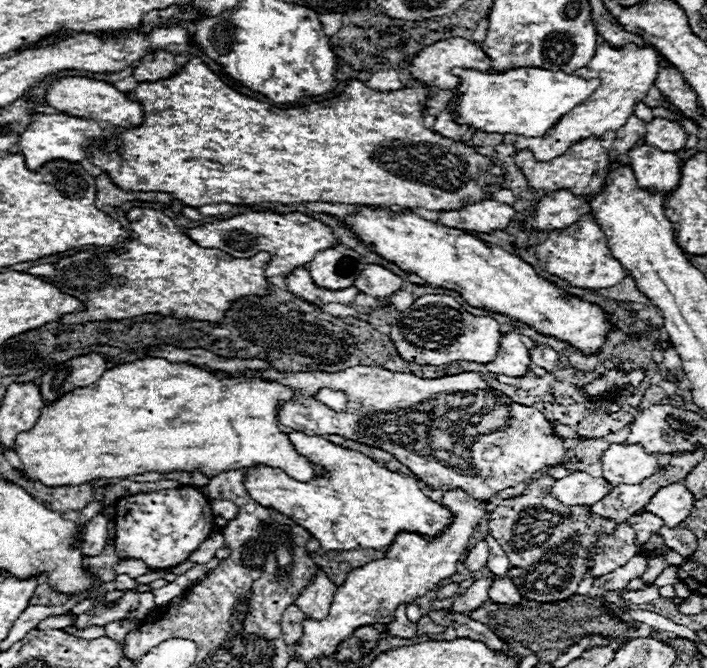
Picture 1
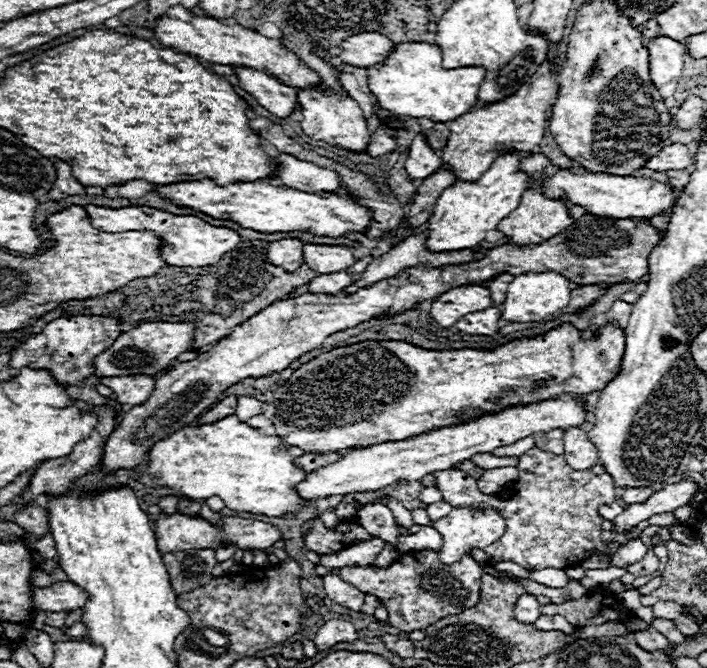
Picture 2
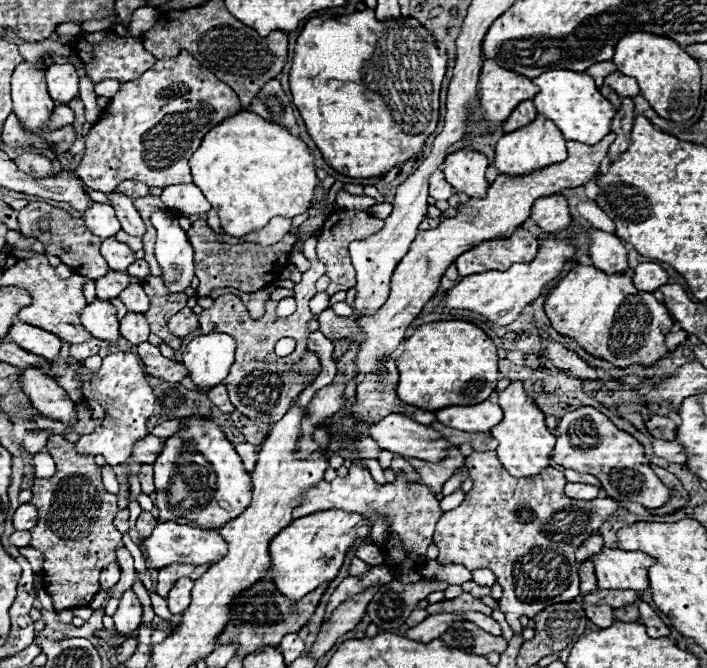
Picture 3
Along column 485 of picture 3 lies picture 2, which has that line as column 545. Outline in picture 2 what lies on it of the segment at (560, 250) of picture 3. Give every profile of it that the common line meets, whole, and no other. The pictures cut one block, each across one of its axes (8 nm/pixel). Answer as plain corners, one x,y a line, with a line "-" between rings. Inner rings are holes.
528,272
516,276
506,292
506,300
502,304
502,318
508,322
540,322
544,316
568,306
570,300
570,282
556,272

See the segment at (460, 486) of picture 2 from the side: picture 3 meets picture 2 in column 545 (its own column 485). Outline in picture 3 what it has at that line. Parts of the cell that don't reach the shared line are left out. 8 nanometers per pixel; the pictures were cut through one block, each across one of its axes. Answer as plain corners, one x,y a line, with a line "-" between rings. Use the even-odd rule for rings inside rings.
496,450
474,452
466,456
464,464
470,470
474,488
458,508
440,516
434,530
434,542
440,548
438,560
458,562
470,570
490,568
504,588
498,600
500,610
512,632
520,634
520,616
534,616
554,602
572,602
580,596
574,552
622,504
612,498
590,502
568,498
564,494
564,474
554,468
544,470
538,478
510,478
498,462
-
564,558
570,566
564,566

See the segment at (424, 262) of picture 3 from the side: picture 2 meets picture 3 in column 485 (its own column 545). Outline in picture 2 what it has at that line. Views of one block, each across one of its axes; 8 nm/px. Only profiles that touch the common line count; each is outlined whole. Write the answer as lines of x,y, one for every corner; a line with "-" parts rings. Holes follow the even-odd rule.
528,188
526,194
522,194
522,202
518,204
518,210
514,210
514,214
508,214
506,218
502,218
502,222
498,224
498,230
506,238
510,238
512,244
526,246
526,244
542,244
542,242
554,238
556,234
566,230
570,226
570,222
572,222
572,218
568,216
568,208
562,200
550,200
550,198
542,196
542,192
538,188

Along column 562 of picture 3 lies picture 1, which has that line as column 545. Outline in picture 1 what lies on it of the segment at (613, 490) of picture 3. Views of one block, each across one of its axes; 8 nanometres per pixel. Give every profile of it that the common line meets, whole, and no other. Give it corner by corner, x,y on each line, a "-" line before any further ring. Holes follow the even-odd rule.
354,366
334,374
286,374
270,368
260,376
284,382
300,394
280,406
278,420
284,426
310,436
340,434
382,448
436,490
462,488
476,500
490,500
504,488
530,480
542,468
562,466
566,456
564,438
556,436
552,422
540,410
512,402
502,392
492,390
476,372
418,378
376,366
-
320,388
336,388
350,396
346,410
336,414
314,402
310,394

